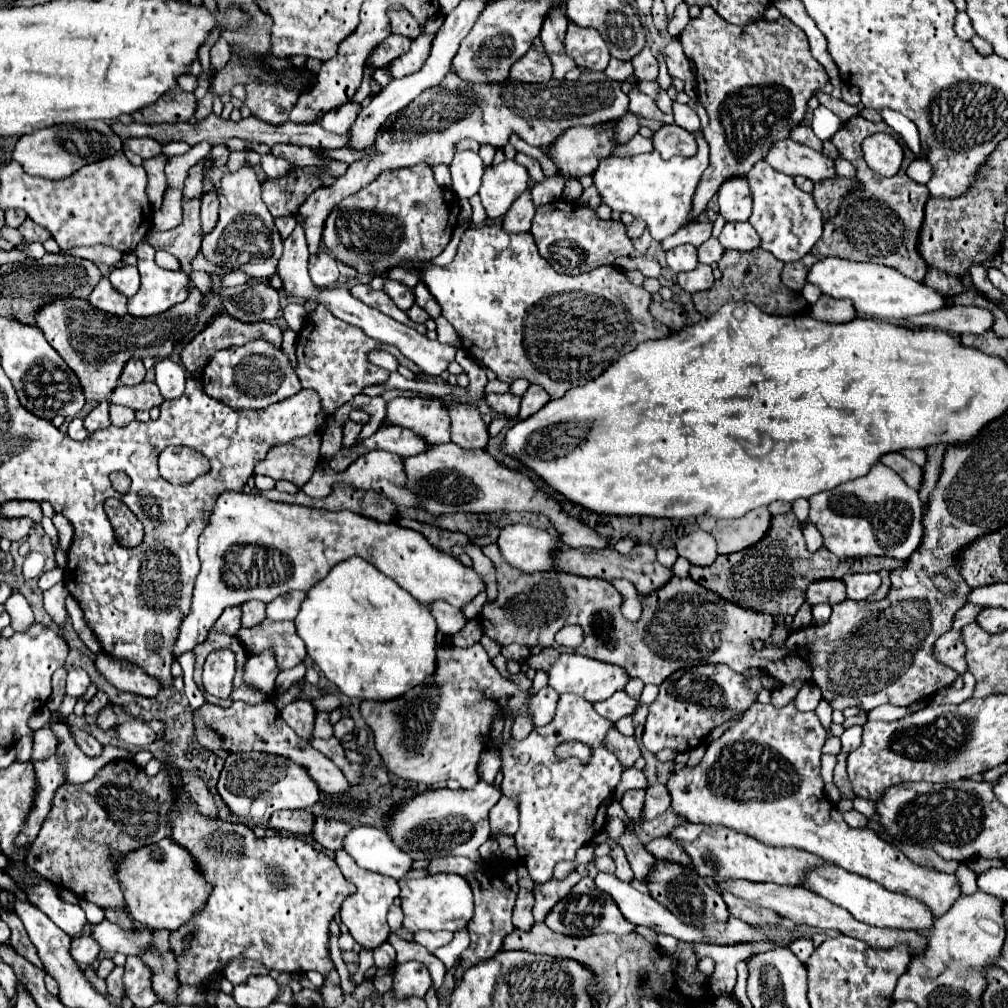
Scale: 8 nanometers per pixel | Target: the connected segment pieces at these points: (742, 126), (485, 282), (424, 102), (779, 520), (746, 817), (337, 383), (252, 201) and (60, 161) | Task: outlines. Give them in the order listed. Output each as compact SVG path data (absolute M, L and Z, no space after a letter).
M706 6L702 8L702 14L698 18L688 22L684 32L680 34L680 42L686 58L694 62L698 100L710 116L710 124L702 128L702 134L706 136L706 142L710 146L710 166L700 178L690 212L690 218L696 220L706 210L712 196L720 190L724 180L746 176L758 160L766 158L774 142L786 140L790 136L790 130L804 120L808 100L828 82L828 74L824 66L812 58L804 30L784 16L774 22L758 18L746 26L734 26L720 18L710 6Z
M472 226L462 234L454 260L444 268L424 262L420 280L430 288L442 306L442 316L454 326L462 348L472 354L476 362L494 370L498 380L508 384L526 378L530 384L542 386L550 398L560 398L568 390L594 380L638 344L670 334L664 324L648 314L652 302L650 292L630 284L622 270L616 266L600 266L578 276L558 274L538 254L530 232L508 234L500 226Z
M448 72L444 76L444 80L440 82L440 86L432 86L428 90L424 90L418 98L414 98L400 114L398 118L388 124L388 128L384 132L380 132L376 136L376 144L374 144L374 152L370 156L364 156L356 162L350 164L348 172L336 180L334 186L330 188L316 188L302 206L300 206L300 214L304 214L304 230L306 230L306 238L308 238L308 246L310 246L310 254L318 252L320 246L320 234L324 228L324 218L328 218L328 214L332 212L332 208L346 196L356 194L360 188L368 186L372 180L376 180L382 172L386 170L400 170L406 166L416 166L416 164L428 164L428 166L438 166L438 164L448 164L452 162L454 156L454 146L464 140L464 138L472 138L478 144L490 144L494 148L502 148L508 144L508 138L512 134L516 134L518 138L522 138L524 142L528 142L530 146L536 148L544 148L548 146L548 142L552 142L552 138L558 138L564 130L574 128L574 126L594 126L594 124L602 124L608 120L618 120L626 114L628 110L628 96L622 92L620 82L608 78L604 72L582 72L578 80L570 82L570 80L550 80L546 84L524 84L524 82L516 82L506 78L504 82L486 82L486 84L472 84L466 80L460 80L456 72Z
M788 512L772 518L772 526L766 538L762 538L756 546L736 554L718 556L712 566L704 566L704 568L690 566L690 578L700 582L704 588L720 594L722 598L736 602L738 606L752 608L756 612L768 612L768 614L796 614L802 602L806 600L806 588L810 582L828 580L828 578L842 580L846 574L878 572L882 568L894 570L900 566L906 566L906 562L892 562L892 558L842 558L840 560L836 554L822 548L816 554L810 554L806 550L806 542L794 512Z
M754 702L734 728L708 746L696 768L686 766L668 780L672 808L694 824L728 826L768 846L808 850L892 892L920 898L936 916L946 914L962 894L954 874L914 864L870 828L850 828L826 798L820 778L824 742L826 730L816 712L798 712L794 702L784 708Z
M318 306L308 316L308 322L304 322L304 330L298 332L298 338L296 338L298 368L296 368L296 374L298 374L304 388L314 388L320 394L324 410L328 414L334 414L340 406L344 406L356 394L360 394L362 388L384 384L388 380L388 370L378 368L378 366L368 362L366 352L370 352L370 350L388 350L390 354L394 354L398 358L398 362L402 366L410 368L416 374L424 374L398 348L368 338L358 326L350 326L344 320L332 316L332 312L324 306Z
M244 164L236 172L226 172L218 186L220 218L210 236L202 242L202 254L220 268L242 270L252 278L270 278L276 274L278 260L282 256L282 238L274 226L274 218L262 202L262 186L252 170L252 164Z
M86 122L86 124L64 124L64 126L50 126L42 130L34 130L30 134L24 134L16 148L12 158L22 164L22 168L40 178L50 178L50 180L60 180L76 170L80 170L86 164L104 160L106 156L116 156L122 152L122 140L120 136L104 122Z

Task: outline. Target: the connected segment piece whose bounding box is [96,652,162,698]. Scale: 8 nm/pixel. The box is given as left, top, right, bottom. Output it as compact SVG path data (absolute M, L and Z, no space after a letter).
M104 652L96 656L96 668L110 684L114 684L118 690L124 692L154 698L162 688L162 684L156 678L148 676L140 666L116 660Z

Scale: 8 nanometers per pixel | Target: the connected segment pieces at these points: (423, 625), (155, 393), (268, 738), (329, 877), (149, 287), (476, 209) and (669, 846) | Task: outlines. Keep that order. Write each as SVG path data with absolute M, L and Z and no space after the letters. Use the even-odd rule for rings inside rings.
M352 556L342 564L336 564L324 580L308 590L308 598L296 616L296 630L304 640L308 656L314 660L314 664L330 682L340 688L342 694L350 698L376 702L394 700L406 694L410 688L422 684L428 676L432 676L432 670L436 670L438 626L430 614L430 608L360 556Z
M142 382L140 386L118 386L112 392L110 402L128 406L138 412L138 410L150 410L154 406L160 406L164 398L154 382Z
M272 700L264 704L256 704L256 706L250 706L246 702L232 702L230 708L204 704L194 714L194 728L196 728L198 742L212 752L252 752L256 750L256 752L266 752L274 756L284 756L294 762L300 762L312 774L312 778L316 780L322 792L344 794L350 790L348 780L344 778L342 770L336 768L332 760L324 758L324 754L314 750L310 740L300 738L290 726L286 726L286 722L280 718Z
M166 764L166 768L174 772L172 782L178 796L178 810L182 808L180 812L170 816L172 838L180 846L190 850L194 858L198 858L204 876L208 878L208 882L214 884L214 890L204 910L196 914L192 922L186 922L184 926L170 934L170 950L176 954L176 962L180 964L176 978L180 978L182 984L192 984L208 990L210 986L208 982L212 982L212 978L222 972L224 964L232 956L260 960L266 968L278 972L300 974L316 970L322 976L328 976L330 970L334 970L334 962L328 950L328 926L334 920L336 912L340 910L344 898L356 892L356 888L342 876L334 858L314 850L308 842L294 836L256 838L254 832L244 824L226 824L224 820L210 820L204 818L202 814L196 814L196 806L186 804L188 798L184 798L184 792L180 790L178 768L174 768L172 764ZM186 934L194 936L188 950L184 950L182 946Z
M140 242L140 246L136 246L136 256L138 256L138 270L140 270L140 278L142 278L142 286L138 290L138 294L134 294L128 300L128 312L136 314L136 316L154 316L154 314L162 314L168 308L172 308L174 304L180 304L188 298L190 294L190 286L192 280L188 274L184 274L182 270L166 270L160 268L154 262L154 254L156 250L152 246L148 246L146 242Z
M476 194L469 199L470 205L472 206L472 222L477 225L484 222L487 219L486 212L482 206L479 196Z
M670 836L666 838L656 838L648 844L648 850L652 852L652 856L656 860L672 860L672 862L680 862L680 864L690 864L690 856L676 844L672 842Z

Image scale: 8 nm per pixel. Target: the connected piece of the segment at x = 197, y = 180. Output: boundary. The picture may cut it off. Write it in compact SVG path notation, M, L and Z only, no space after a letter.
M202 159L199 163L194 165L188 173L188 177L185 180L183 188L183 196L186 198L201 199L204 192L203 178L204 173L201 168L203 167L205 159Z

